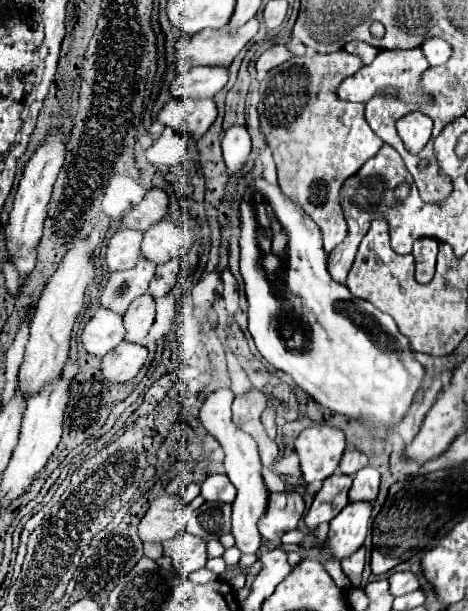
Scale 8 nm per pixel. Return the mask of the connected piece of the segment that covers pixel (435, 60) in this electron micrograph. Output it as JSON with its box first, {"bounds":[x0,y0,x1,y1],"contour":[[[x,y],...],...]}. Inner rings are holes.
{"bounds":[422,39,452,67],"contour":[[[428,39],[422,45],[422,53],[428,59],[430,67],[436,67],[436,65],[444,65],[450,59],[452,49],[444,39]]]}

